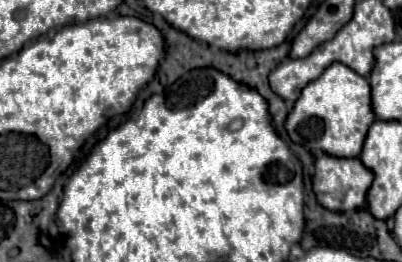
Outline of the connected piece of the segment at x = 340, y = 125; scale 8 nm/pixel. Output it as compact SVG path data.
M341 62L331 64L317 80L309 82L287 114L287 136L307 148L311 154L329 154L337 158L357 158L369 124L375 120L371 110L371 92L367 78L355 74Z

